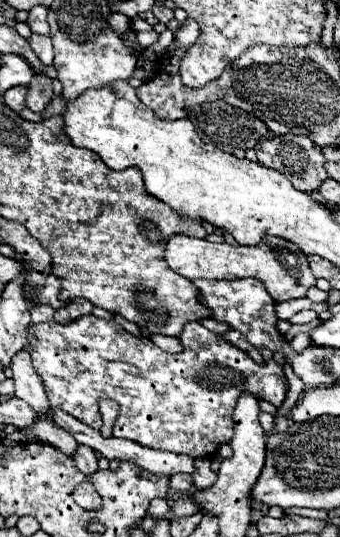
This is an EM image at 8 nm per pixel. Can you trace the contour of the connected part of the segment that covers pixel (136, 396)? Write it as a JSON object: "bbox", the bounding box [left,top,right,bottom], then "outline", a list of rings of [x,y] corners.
{"bbox":[28,315,286,457],"outline":[[[94,315],[80,317],[78,321],[70,321],[66,325],[58,325],[56,321],[30,325],[28,339],[38,337],[30,345],[32,365],[40,375],[48,401],[52,407],[64,409],[68,415],[86,423],[92,429],[102,427],[102,415],[98,401],[102,397],[116,399],[120,405],[118,419],[114,423],[114,437],[130,439],[138,445],[182,453],[190,457],[212,457],[216,455],[222,443],[228,443],[232,437],[232,409],[242,391],[254,391],[258,399],[266,399],[276,407],[282,405],[286,397],[286,379],[278,375],[278,365],[274,361],[266,361],[266,365],[254,363],[248,353],[224,341],[220,335],[208,331],[200,323],[192,321],[184,325],[184,333],[180,333],[182,351],[166,353],[152,339],[136,337],[124,331],[116,321],[98,319]]]}

